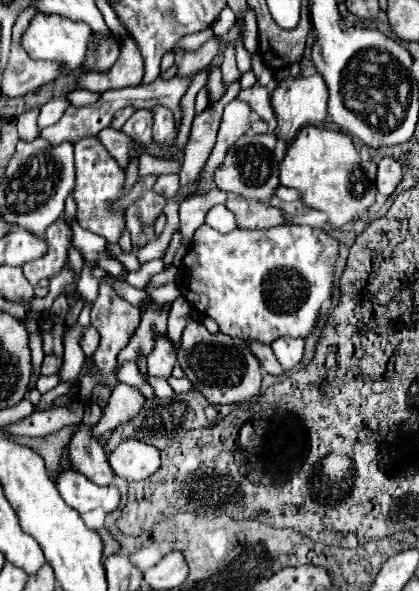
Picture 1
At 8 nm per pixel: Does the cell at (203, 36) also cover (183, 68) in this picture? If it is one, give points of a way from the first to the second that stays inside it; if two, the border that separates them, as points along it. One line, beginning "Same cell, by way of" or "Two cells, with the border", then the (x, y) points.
Two cells, with the border (175, 54), (180, 49), (183, 51), (196, 51), (196, 49), (199, 49), (204, 43), (207, 43), (215, 36)

